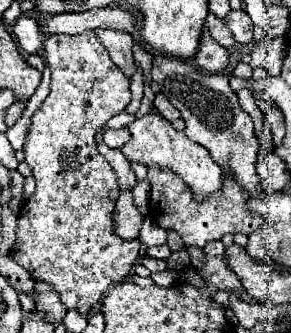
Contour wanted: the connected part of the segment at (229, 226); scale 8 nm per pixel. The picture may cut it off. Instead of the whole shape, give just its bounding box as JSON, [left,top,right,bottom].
[148,168,262,248]

